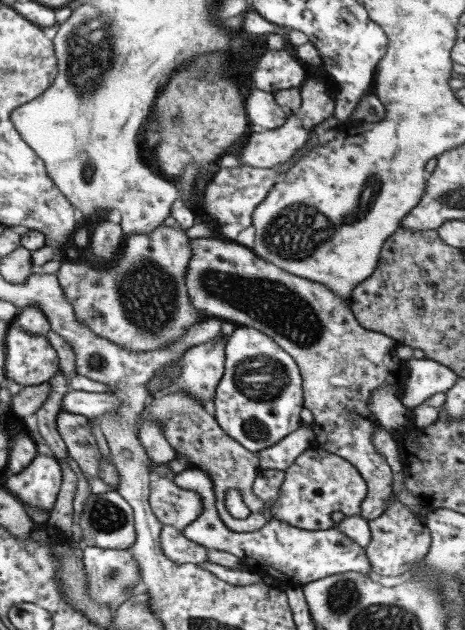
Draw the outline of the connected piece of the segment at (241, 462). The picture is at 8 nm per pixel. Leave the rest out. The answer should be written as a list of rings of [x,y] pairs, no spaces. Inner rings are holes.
[[[185,391],[168,392],[158,398],[153,397],[140,410],[135,421],[136,430],[143,425],[143,421],[155,421],[159,427],[162,427],[164,439],[174,450],[175,457],[183,455],[189,463],[188,467],[201,468],[202,471],[205,471],[212,482],[214,508],[226,529],[238,533],[250,533],[265,524],[267,514],[260,512],[260,509],[266,509],[265,503],[258,500],[250,490],[259,469],[257,454],[248,451],[226,435],[216,423],[209,407],[202,406]],[[227,489],[237,489],[240,492],[242,502],[249,511],[246,518],[234,518],[226,510],[224,493]]]

